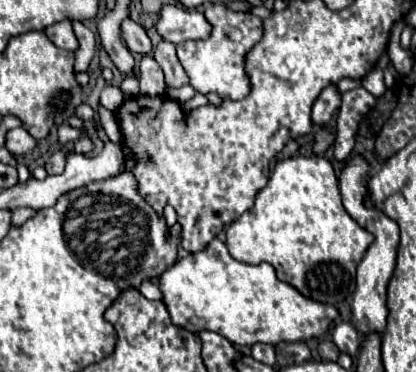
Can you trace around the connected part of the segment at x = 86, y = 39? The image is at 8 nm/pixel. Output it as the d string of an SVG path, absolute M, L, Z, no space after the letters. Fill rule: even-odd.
M72 22L72 24L74 24L74 34L78 38L78 48L74 50L74 58L76 58L74 72L80 72L80 70L88 68L88 64L96 52L96 36L82 22Z

